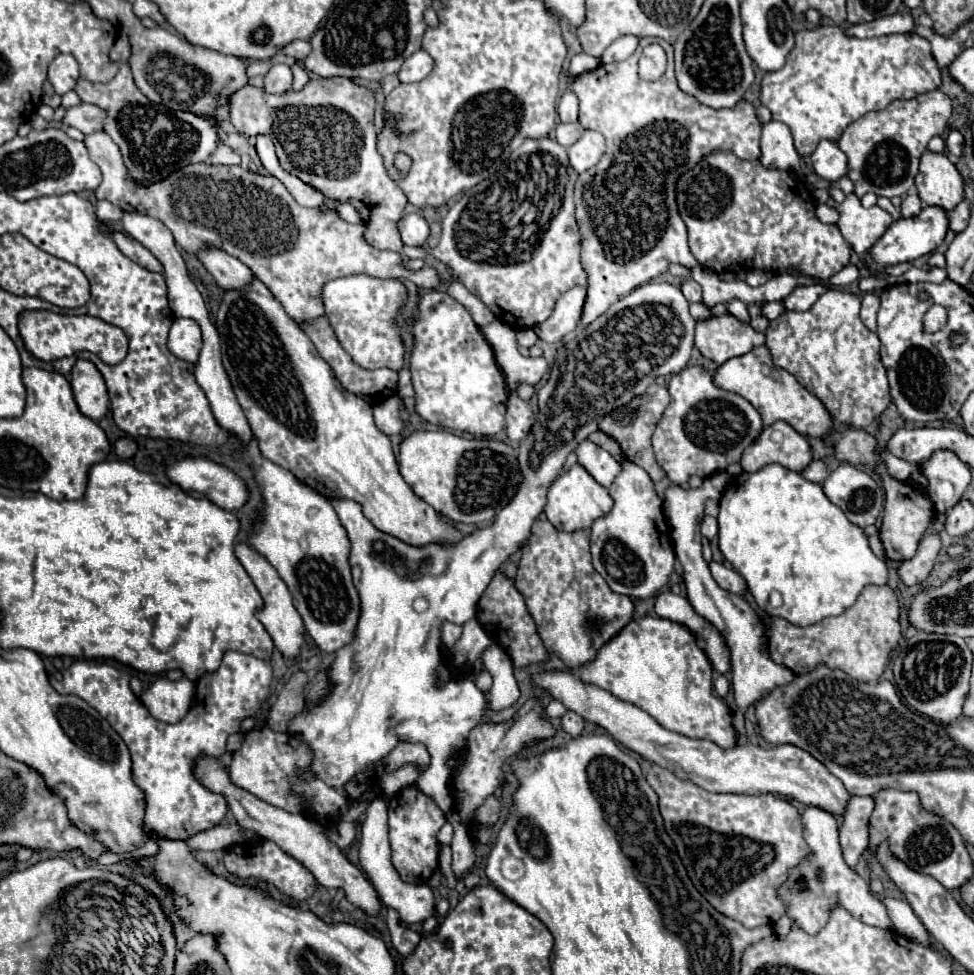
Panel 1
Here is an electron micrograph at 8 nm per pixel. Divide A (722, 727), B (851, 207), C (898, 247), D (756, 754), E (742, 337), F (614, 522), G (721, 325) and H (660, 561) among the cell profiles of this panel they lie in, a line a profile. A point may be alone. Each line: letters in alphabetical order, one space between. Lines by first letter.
A
B
C
D
E G
F H

